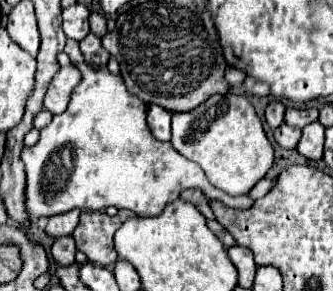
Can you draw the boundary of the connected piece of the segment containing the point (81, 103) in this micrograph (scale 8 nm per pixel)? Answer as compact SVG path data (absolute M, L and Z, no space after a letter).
M68 39L64 51L68 53L72 65L76 65L82 73L82 81L74 87L68 109L60 115L52 117L52 123L40 131L40 139L34 147L24 147L22 161L26 165L28 187L26 187L26 205L30 217L52 217L58 213L66 213L70 209L82 211L104 211L106 207L130 209L136 215L154 217L160 215L162 209L174 201L184 189L198 187L210 199L216 199L232 209L248 209L254 201L248 195L232 197L224 191L210 187L204 171L184 155L180 155L172 143L158 141L148 125L146 125L146 111L148 105L142 103L136 95L128 93L122 75L110 73L106 67L94 69L84 61L84 55L78 49L78 41Z

